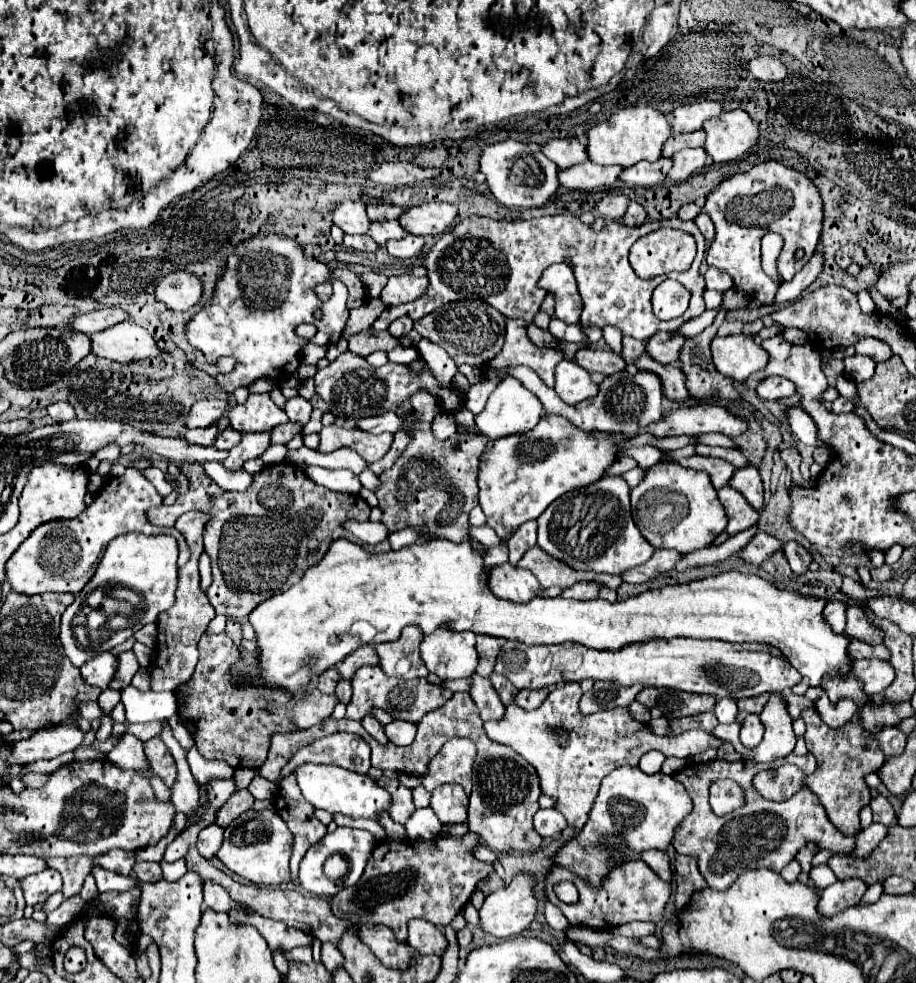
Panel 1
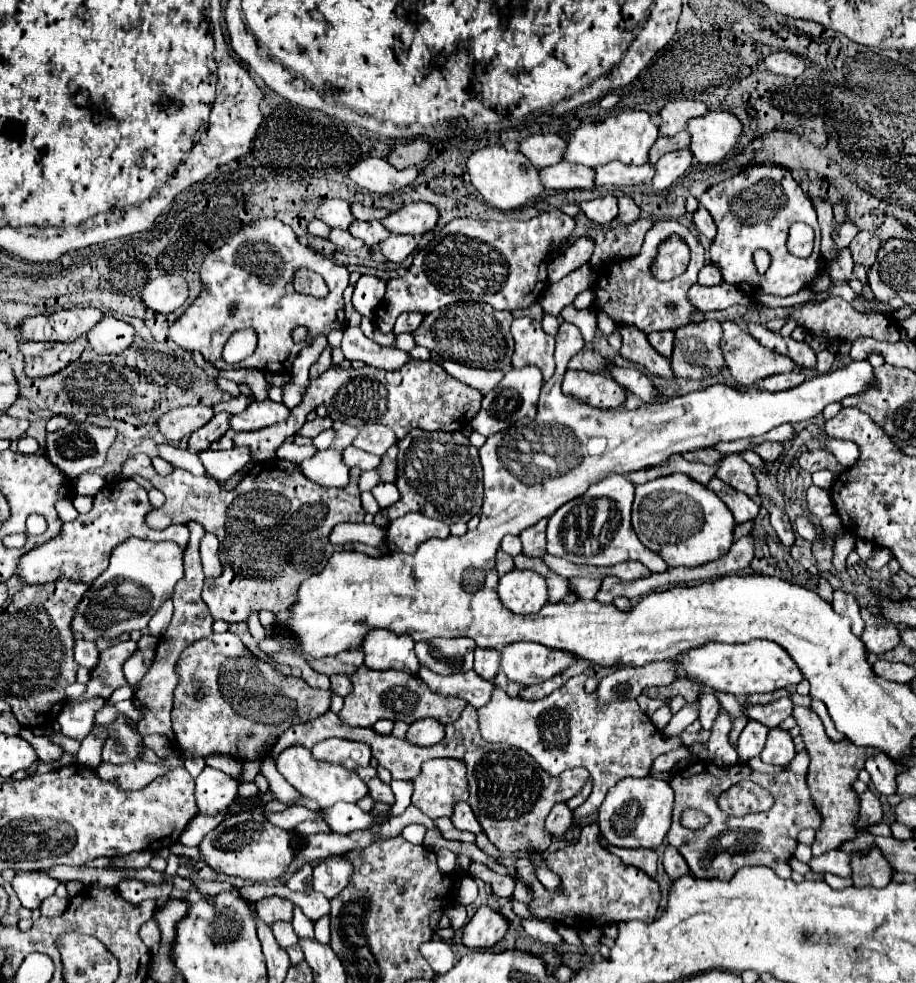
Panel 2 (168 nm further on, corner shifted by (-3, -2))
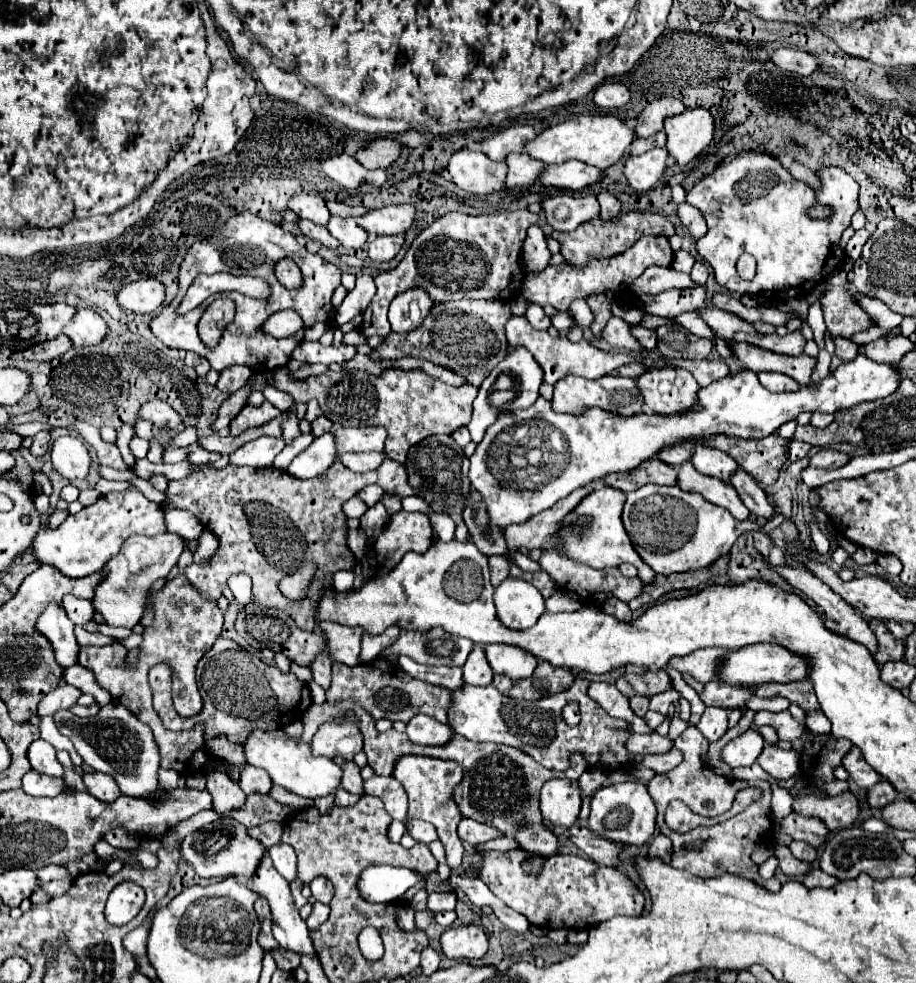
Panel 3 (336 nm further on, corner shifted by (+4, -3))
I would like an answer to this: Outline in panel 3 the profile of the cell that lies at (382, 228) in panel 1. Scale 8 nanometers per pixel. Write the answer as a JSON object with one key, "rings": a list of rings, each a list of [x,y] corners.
{"rings":[[[332,216],[326,224],[328,232],[344,246],[344,248],[360,248],[368,240],[368,232],[362,230],[354,218],[338,218]]]}

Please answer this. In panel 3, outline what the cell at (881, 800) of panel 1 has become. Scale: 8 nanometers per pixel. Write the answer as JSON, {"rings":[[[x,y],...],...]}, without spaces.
{"rings":[[[842,792],[832,798],[818,798],[814,794],[796,798],[792,802],[792,812],[802,814],[802,816],[812,816],[820,818],[830,832],[850,828],[860,812],[858,800],[852,792]]]}

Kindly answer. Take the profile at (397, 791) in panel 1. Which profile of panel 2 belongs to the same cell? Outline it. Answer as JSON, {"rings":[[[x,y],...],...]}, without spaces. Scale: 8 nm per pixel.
{"rings":[[[361,767],[361,769],[357,769],[357,775],[367,783],[369,795],[371,795],[375,801],[385,803],[385,805],[393,805],[393,803],[395,803],[395,797],[393,797],[391,787],[385,785],[385,783],[377,777],[377,773],[375,773],[373,767]]]}

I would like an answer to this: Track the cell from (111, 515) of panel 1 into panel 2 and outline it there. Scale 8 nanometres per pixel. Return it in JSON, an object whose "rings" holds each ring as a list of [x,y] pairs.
{"rings":[[[133,479],[113,481],[111,485],[107,485],[95,495],[93,509],[89,513],[79,515],[71,523],[65,523],[57,537],[53,537],[43,545],[33,547],[29,553],[21,557],[19,577],[23,579],[25,585],[45,585],[49,581],[59,581],[59,579],[71,579],[89,585],[107,567],[107,557],[111,555],[113,547],[131,535],[147,541],[173,541],[181,549],[187,549],[189,529],[185,525],[171,525],[163,531],[149,529],[143,519],[149,511],[151,511],[151,503],[147,499],[147,491],[141,485],[137,485]]]}

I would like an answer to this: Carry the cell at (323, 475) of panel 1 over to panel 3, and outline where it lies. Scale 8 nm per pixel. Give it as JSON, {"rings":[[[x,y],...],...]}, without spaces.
{"rings":[[[328,432],[320,438],[314,438],[314,442],[290,462],[286,472],[296,478],[314,478],[326,472],[334,458],[336,458],[334,436],[332,432]]]}

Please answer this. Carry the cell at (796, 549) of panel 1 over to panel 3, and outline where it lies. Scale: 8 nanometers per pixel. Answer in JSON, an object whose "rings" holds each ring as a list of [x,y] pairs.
{"rings":[[[736,470],[730,484],[736,488],[736,492],[740,494],[742,502],[746,504],[746,508],[750,512],[754,512],[756,516],[762,516],[762,518],[774,516],[774,508],[768,502],[766,492],[758,486],[758,482],[754,482],[754,478],[750,474],[746,474],[744,470]]]}

